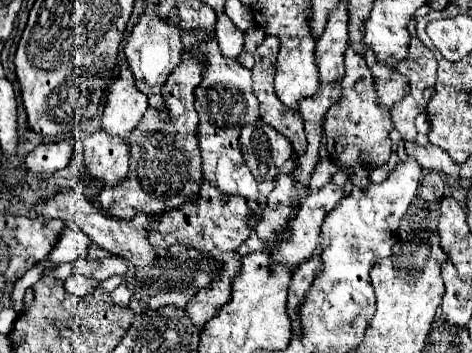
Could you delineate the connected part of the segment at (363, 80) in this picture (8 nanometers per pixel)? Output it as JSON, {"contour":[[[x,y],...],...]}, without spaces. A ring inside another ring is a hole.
{"contour":[[[348,48],[344,58],[346,58],[344,60],[346,76],[340,82],[342,98],[326,114],[324,136],[326,136],[326,144],[328,144],[328,154],[336,162],[336,166],[350,170],[350,174],[348,174],[350,184],[358,186],[358,188],[366,188],[372,184],[370,172],[374,168],[380,168],[382,164],[386,164],[390,158],[390,152],[392,152],[390,130],[394,126],[390,122],[390,112],[386,108],[382,108],[382,104],[376,98],[372,74],[370,74],[370,68],[366,66],[362,54],[356,54],[352,48]]]}

